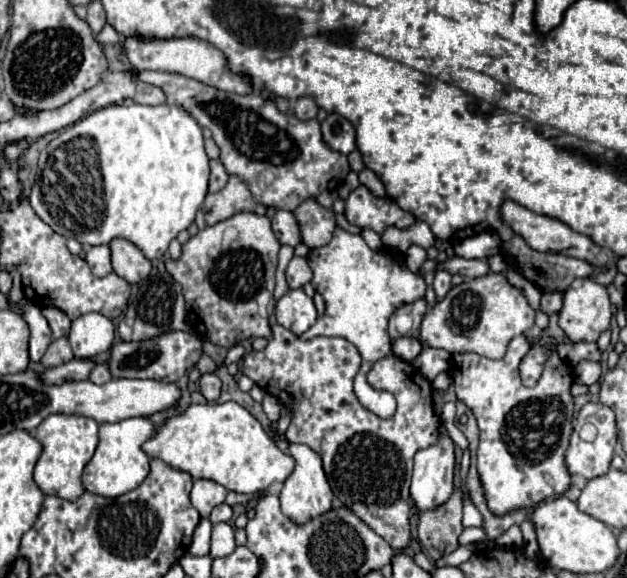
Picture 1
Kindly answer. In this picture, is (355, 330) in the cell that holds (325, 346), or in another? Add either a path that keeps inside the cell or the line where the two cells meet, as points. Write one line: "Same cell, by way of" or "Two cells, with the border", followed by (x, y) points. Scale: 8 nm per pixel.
Two cells, with the border (300, 336), (303, 340), (319, 336), (343, 337), (354, 344), (354, 347), (358, 349), (363, 359), (354, 381), (355, 393)

